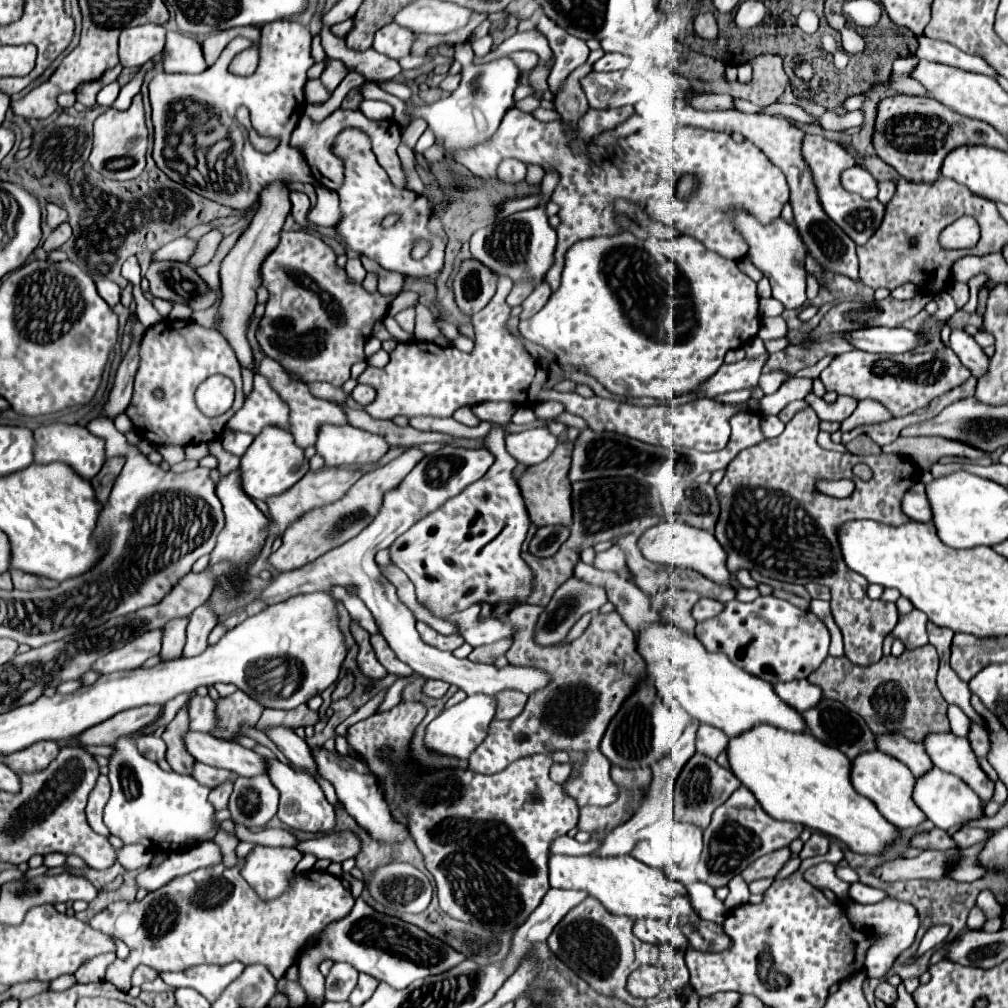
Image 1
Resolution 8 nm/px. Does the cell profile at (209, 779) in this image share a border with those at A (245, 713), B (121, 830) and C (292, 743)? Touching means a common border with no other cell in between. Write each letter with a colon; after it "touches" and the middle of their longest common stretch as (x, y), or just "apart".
A: apart
B: touches (199, 782)
C: apart

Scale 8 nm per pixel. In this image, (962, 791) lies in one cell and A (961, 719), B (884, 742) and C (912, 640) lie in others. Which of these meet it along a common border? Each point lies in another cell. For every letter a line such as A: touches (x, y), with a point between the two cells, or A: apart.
A: apart
B: touches (926, 773)
C: apart

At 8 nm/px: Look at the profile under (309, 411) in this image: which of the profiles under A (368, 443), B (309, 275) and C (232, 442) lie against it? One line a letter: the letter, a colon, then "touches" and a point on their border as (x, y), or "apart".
A: touches (328, 423)
B: touches (285, 368)
C: apart

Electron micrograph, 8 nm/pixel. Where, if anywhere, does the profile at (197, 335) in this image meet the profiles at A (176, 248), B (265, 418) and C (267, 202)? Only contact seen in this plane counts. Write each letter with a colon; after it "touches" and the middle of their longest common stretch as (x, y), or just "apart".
A: apart
B: touches (235, 412)
C: touches (231, 346)

